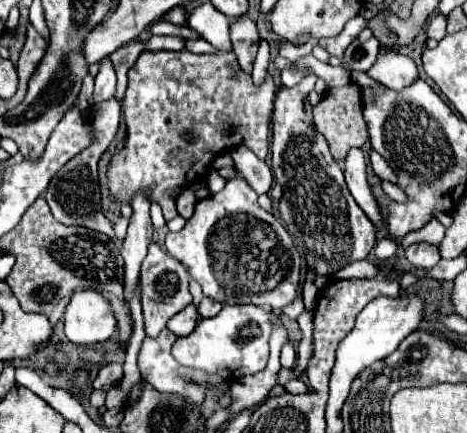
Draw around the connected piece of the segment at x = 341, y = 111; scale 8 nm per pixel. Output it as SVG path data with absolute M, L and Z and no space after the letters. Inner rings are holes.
M347 85L341 89L329 89L325 93L325 97L321 99L321 103L317 107L313 107L313 123L315 129L327 139L331 155L341 161L345 159L347 151L351 147L363 147L363 143L369 139L367 135L367 127L363 121L363 103L361 103L361 91L357 95L357 85ZM357 97L359 97L359 107L357 107Z

